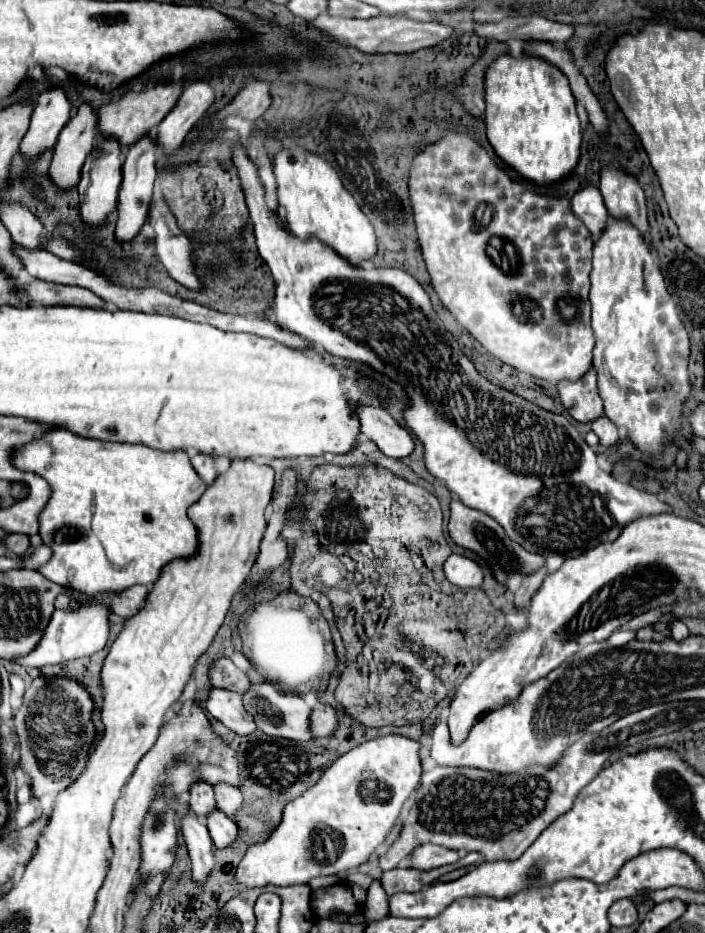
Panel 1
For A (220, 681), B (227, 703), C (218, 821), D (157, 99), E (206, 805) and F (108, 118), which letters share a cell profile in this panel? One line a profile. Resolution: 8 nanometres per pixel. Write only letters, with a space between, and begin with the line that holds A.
A
B
C
D F
E

